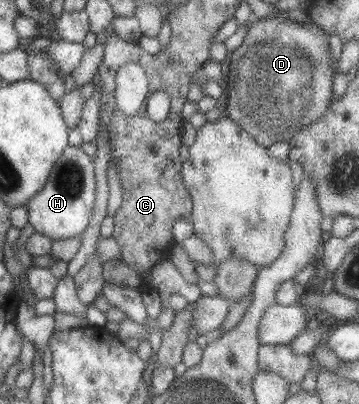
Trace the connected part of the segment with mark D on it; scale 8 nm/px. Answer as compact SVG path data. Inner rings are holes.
M284 17L253 19L243 45L230 51L230 72L223 80L228 97L228 117L247 131L258 143L268 147L280 140L290 142L291 137L307 125L322 117L333 99L333 77L328 35L314 23L298 24Z

